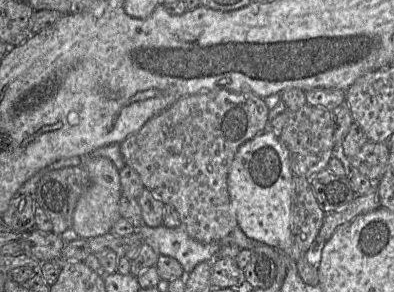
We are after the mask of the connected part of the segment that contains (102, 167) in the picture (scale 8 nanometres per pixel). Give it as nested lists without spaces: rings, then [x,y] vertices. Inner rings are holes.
[[[92,155],[82,157],[86,157],[83,166],[88,172],[89,184],[77,203],[71,228],[80,238],[89,239],[111,232],[120,219],[121,184],[119,170],[111,160]]]

